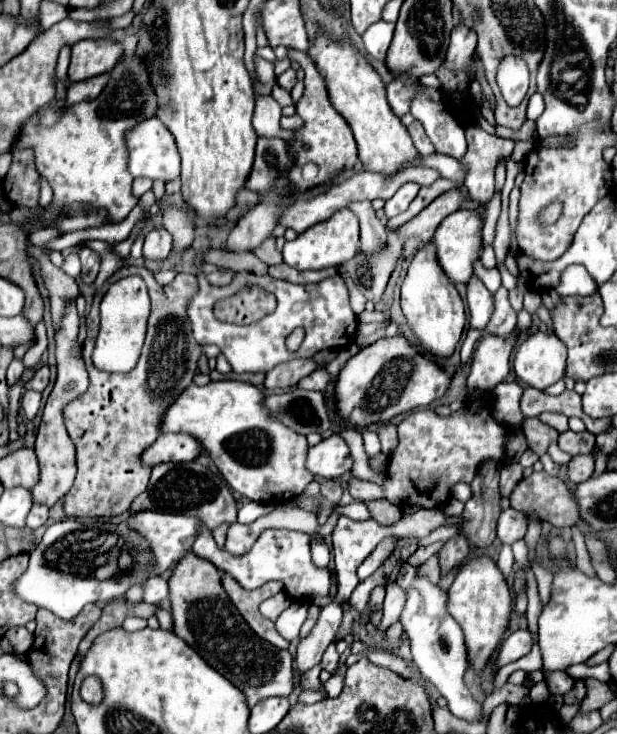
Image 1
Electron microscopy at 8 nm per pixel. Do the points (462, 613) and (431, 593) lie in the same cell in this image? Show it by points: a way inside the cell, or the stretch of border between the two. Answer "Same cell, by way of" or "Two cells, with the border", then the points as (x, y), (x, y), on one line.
Two cells, with the border (448, 592), (447, 609), (453, 616), (453, 619), (459, 623), (461, 629), (463, 629), (471, 665)

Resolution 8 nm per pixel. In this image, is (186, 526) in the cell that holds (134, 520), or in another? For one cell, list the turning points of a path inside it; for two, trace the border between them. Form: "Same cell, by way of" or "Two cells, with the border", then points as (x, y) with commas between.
Same cell, by way of (160, 518)

